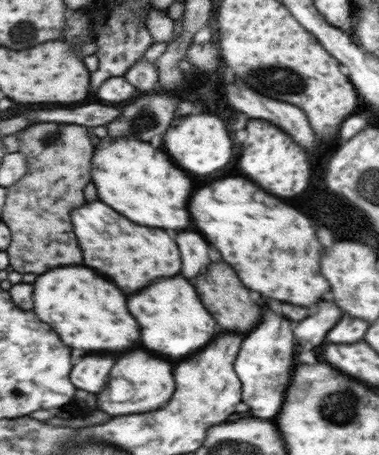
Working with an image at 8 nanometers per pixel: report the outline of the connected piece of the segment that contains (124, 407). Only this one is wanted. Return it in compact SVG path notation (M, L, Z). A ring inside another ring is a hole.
M127 352L127 356L119 358L115 364L115 372L111 372L111 384L97 394L97 408L105 414L119 416L119 414L139 414L161 408L169 396L173 394L173 378L171 378L171 364L151 358L145 352ZM123 382L133 384L133 392L123 392Z

